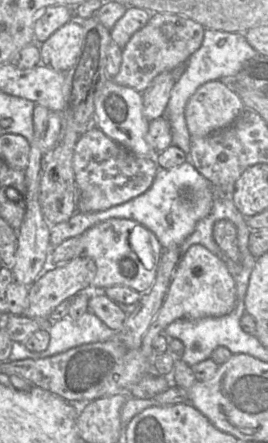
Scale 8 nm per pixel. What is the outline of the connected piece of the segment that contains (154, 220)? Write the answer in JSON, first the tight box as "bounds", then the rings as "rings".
{"bounds":[50,161,215,248],"rings":[[[190,161],[174,168],[160,168],[153,184],[143,194],[106,210],[91,213],[76,212],[67,221],[51,225],[50,244],[54,248],[71,237],[82,235],[100,222],[111,218],[125,218],[137,221],[151,230],[163,248],[180,247],[193,233],[197,223],[210,213],[215,198],[215,187]]]}

